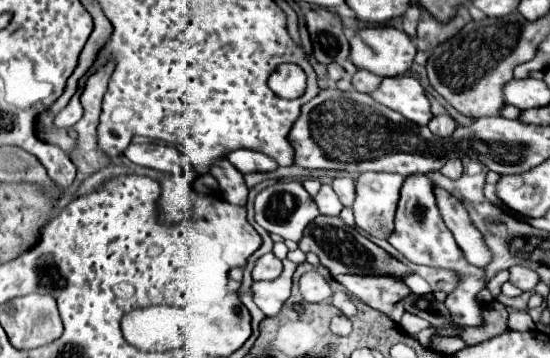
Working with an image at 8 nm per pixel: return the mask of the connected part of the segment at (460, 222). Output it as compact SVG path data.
M435 185L435 197L437 197L437 207L441 211L441 217L449 227L449 231L455 235L457 245L465 253L465 259L475 267L485 267L491 259L491 253L485 247L481 233L473 227L465 207L439 185Z

